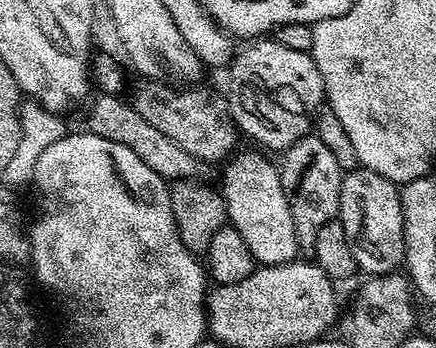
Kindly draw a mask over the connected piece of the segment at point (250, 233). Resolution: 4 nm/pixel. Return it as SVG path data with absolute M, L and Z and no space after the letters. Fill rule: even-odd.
M239 149L225 163L220 193L226 201L226 217L229 225L244 236L248 252L252 252L258 266L282 266L299 257L296 227L292 225L292 212L288 212L288 196L284 196L279 167L265 158L265 153Z

